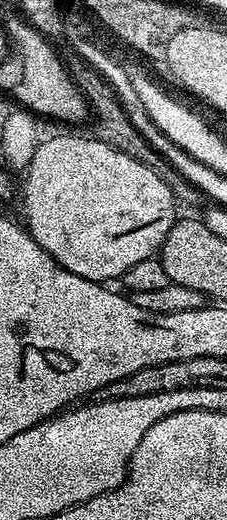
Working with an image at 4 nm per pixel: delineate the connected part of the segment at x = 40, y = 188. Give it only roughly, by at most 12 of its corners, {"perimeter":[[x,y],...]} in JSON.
{"perimeter":[[87,136],[44,139],[23,180],[31,237],[118,281],[162,248],[177,196]]}

